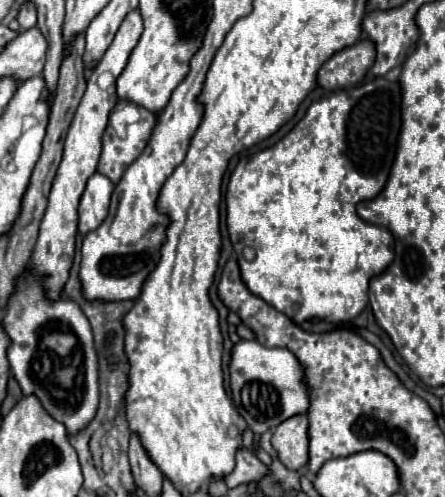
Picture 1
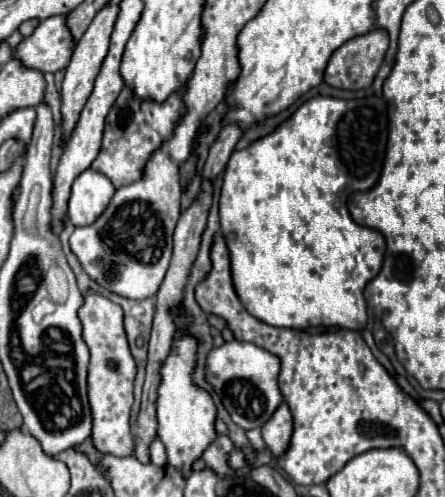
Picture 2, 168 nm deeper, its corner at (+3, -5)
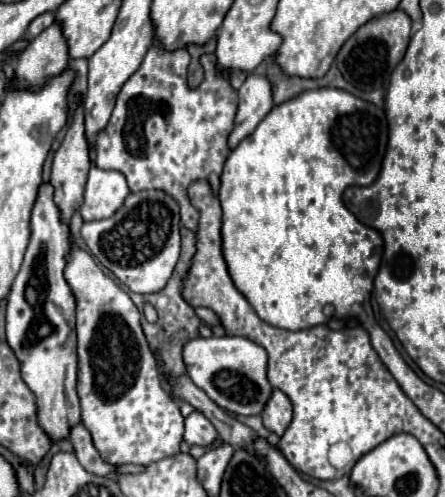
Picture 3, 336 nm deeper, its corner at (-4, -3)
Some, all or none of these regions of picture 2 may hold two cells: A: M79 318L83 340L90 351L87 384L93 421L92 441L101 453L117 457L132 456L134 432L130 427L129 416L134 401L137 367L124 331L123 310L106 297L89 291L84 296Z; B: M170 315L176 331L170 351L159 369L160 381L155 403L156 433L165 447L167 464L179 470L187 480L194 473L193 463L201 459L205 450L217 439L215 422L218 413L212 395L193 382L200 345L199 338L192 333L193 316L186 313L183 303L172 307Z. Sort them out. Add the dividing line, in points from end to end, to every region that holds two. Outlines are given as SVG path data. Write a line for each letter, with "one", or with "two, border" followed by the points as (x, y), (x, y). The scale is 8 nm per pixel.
A: one
B: one

